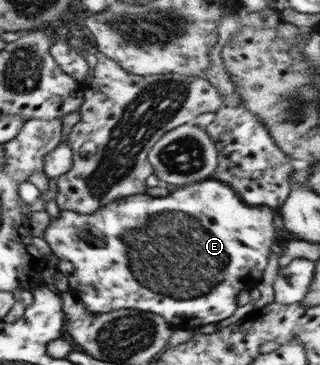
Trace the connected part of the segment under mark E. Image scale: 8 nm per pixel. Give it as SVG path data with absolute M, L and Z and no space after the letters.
M213 178L206 179L192 185L182 186L170 193L168 197L155 197L149 194L135 194L121 197L91 214L83 214L70 210L61 210L59 216L52 218L48 227L44 230L43 239L51 247L51 253L58 258L57 273L68 280L67 291L84 303L84 307L93 316L111 311L124 311L136 309L141 312L155 313L163 319L174 330L187 330L195 332L200 327L209 324L218 324L228 319L238 309L238 295L242 291L249 292L258 286L262 279L264 270L270 258L270 250L275 249L275 237L278 219L275 210L268 206L249 205L236 193L236 190L226 183Z

